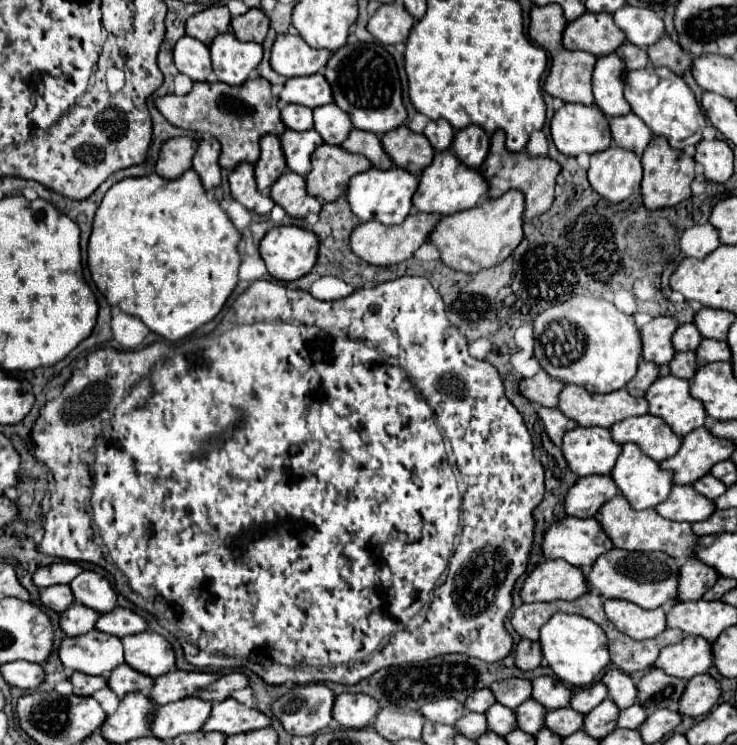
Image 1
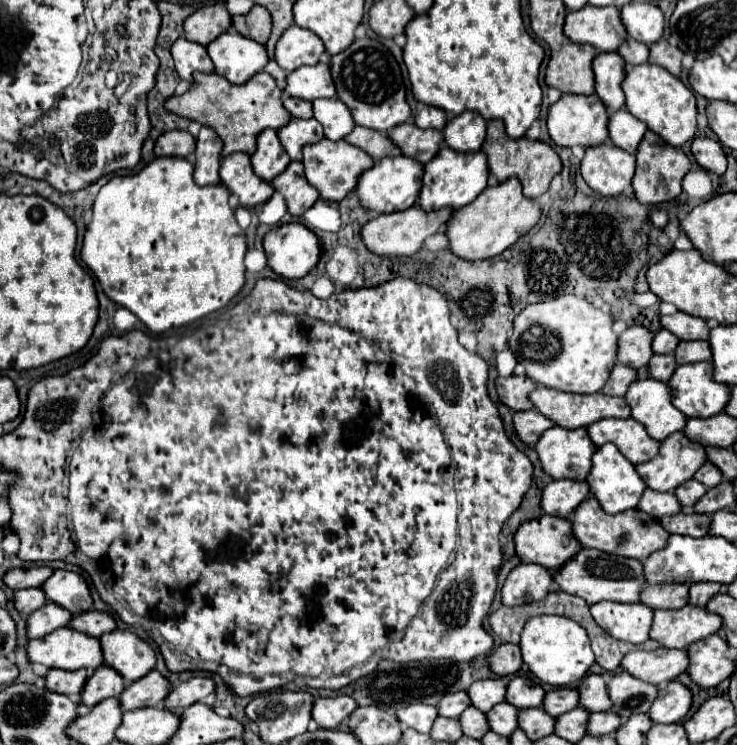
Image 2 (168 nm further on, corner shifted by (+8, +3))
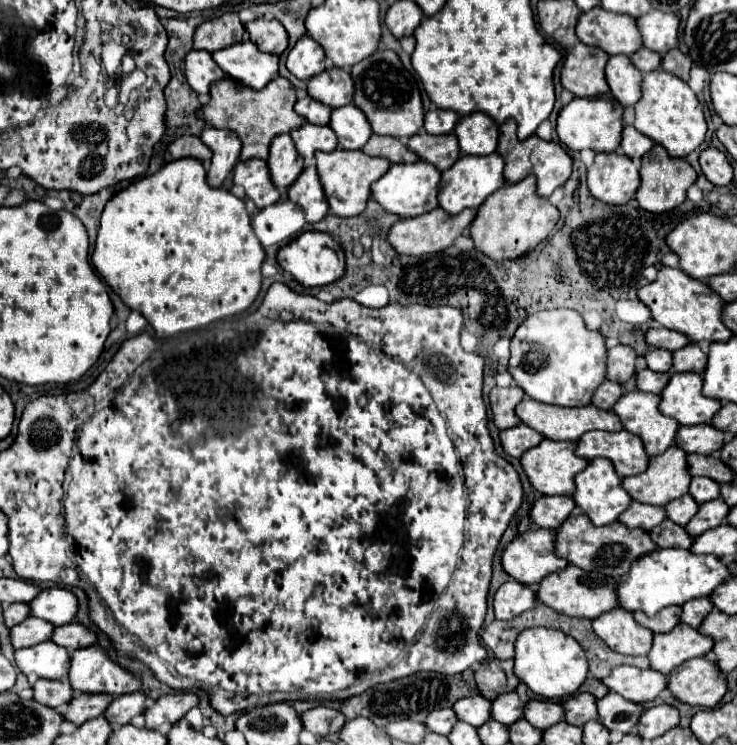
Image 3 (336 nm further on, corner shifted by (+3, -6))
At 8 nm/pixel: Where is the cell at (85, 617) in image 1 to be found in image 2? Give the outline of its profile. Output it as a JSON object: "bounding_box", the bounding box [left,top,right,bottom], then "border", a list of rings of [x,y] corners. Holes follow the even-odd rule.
{"bounding_box":[27,602,73,638],"border":[[[49,602],[27,616],[27,634],[29,638],[43,638],[57,628],[67,626],[71,618],[73,614],[69,614],[69,610],[61,610],[61,606]]]}

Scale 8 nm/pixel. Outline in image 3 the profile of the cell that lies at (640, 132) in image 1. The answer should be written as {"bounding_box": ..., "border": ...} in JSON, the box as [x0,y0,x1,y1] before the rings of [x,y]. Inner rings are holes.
{"bounding_box":[622,127,654,163],"border":[[[624,127],[624,133],[622,133],[622,149],[624,153],[634,161],[638,163],[642,159],[642,155],[646,151],[650,151],[654,145],[654,141],[650,141],[646,135],[642,135],[640,131],[636,131],[634,127]]]}

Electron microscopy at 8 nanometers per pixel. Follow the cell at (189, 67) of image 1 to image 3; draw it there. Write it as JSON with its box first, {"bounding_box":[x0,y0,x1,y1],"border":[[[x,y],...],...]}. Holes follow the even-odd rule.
{"bounding_box":[186,51,224,93],"border":[[[190,51],[186,55],[186,79],[196,93],[208,93],[210,85],[224,77],[224,71],[214,63],[210,51]]]}

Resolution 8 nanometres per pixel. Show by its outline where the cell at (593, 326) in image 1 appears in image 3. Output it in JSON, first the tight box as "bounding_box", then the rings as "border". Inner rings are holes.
{"bounding_box":[508,309,606,405],"border":[[[548,309],[530,315],[510,343],[508,371],[516,385],[534,401],[550,405],[588,405],[606,377],[606,347],[598,331],[588,331],[572,309]]]}

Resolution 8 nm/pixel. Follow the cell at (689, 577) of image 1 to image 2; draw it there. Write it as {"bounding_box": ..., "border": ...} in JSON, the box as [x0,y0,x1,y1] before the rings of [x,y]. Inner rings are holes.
{"bounding_box":[641,586,689,608],"border":[[[647,586],[641,592],[641,602],[651,608],[683,608],[689,602],[689,586]]]}

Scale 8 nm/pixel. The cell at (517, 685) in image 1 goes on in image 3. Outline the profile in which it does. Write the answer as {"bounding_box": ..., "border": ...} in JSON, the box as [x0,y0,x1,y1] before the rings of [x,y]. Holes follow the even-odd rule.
{"bounding_box":[452,695,490,727],"border":[[[482,695],[458,699],[452,705],[452,709],[454,709],[454,715],[458,721],[470,723],[472,727],[480,727],[482,723],[486,723],[490,719],[490,701],[484,699]]]}

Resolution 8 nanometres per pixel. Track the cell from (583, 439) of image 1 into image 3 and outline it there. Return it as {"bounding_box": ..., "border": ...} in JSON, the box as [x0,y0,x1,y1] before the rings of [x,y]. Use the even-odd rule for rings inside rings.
{"bounding_box":[522,439,588,495],"border":[[[542,439],[536,447],[528,449],[522,457],[522,469],[528,475],[528,481],[532,483],[532,487],[536,491],[540,491],[542,495],[570,495],[574,493],[574,477],[576,473],[584,471],[588,461],[578,457],[574,453],[576,443],[574,441],[550,441],[550,439]]]}

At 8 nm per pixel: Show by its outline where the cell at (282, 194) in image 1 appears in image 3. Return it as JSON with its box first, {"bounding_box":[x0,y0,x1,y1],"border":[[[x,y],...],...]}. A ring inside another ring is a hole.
{"bounding_box":[288,165,328,223],"border":[[[306,165],[302,175],[288,189],[288,199],[292,199],[296,205],[300,205],[306,211],[308,223],[318,223],[320,219],[326,217],[328,199],[324,195],[324,189],[314,165]]]}

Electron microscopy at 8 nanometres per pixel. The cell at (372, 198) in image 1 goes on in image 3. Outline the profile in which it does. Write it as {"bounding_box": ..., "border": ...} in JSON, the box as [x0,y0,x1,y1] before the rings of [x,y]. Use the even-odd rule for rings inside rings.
{"bounding_box":[372,159,440,217],"border":[[[422,159],[416,163],[402,163],[402,165],[392,165],[386,175],[382,175],[374,185],[372,185],[372,195],[376,201],[390,213],[396,213],[400,217],[418,217],[424,215],[432,209],[438,207],[438,187],[440,187],[440,171],[424,163]]]}

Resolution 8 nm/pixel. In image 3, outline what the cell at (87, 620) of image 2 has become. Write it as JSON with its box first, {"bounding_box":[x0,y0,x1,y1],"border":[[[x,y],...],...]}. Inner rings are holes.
{"bounding_box":[52,623,96,651],"border":[[[66,623],[66,625],[54,629],[52,641],[54,641],[56,645],[68,649],[68,651],[76,651],[76,649],[94,645],[96,633],[90,631],[90,629],[86,629],[86,627],[80,625],[80,623]]]}

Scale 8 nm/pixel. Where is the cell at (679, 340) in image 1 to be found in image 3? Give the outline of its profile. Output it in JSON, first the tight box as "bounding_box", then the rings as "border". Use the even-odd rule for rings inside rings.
{"bounding_box":[644,349,672,373],"border":[[[652,349],[646,353],[644,359],[648,363],[648,369],[652,369],[656,373],[672,371],[672,353],[666,349]]]}

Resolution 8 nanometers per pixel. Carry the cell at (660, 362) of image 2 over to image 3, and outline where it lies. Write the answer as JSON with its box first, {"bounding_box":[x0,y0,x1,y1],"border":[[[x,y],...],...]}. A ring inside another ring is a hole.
{"bounding_box":[636,369,670,395],"border":[[[642,369],[636,373],[636,389],[660,395],[660,391],[666,387],[670,379],[670,373],[654,373],[650,369]]]}

